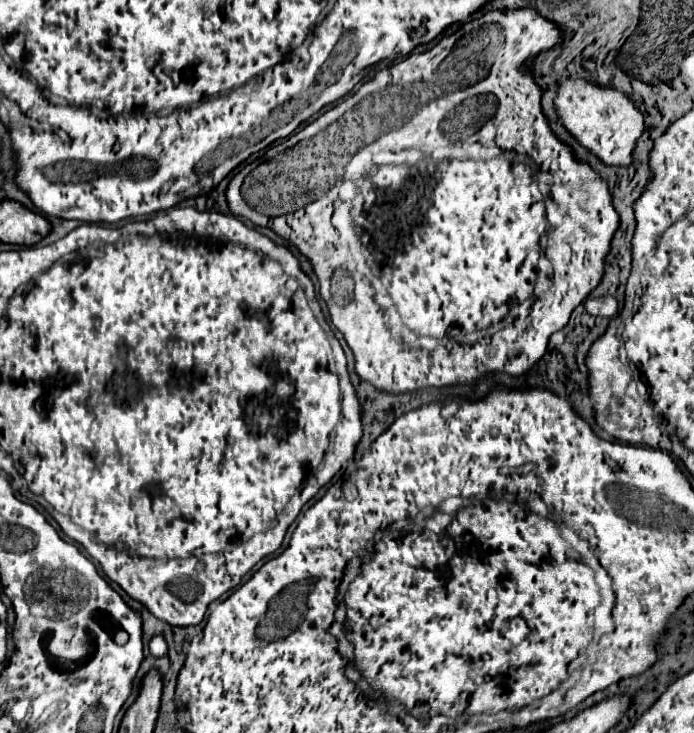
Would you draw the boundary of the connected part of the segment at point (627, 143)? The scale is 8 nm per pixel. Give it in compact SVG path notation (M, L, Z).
M569 78L565 82L559 82L553 106L563 128L601 162L607 166L629 166L633 162L633 150L639 136L643 134L645 118L635 102L629 100L623 92L597 86L587 80Z

